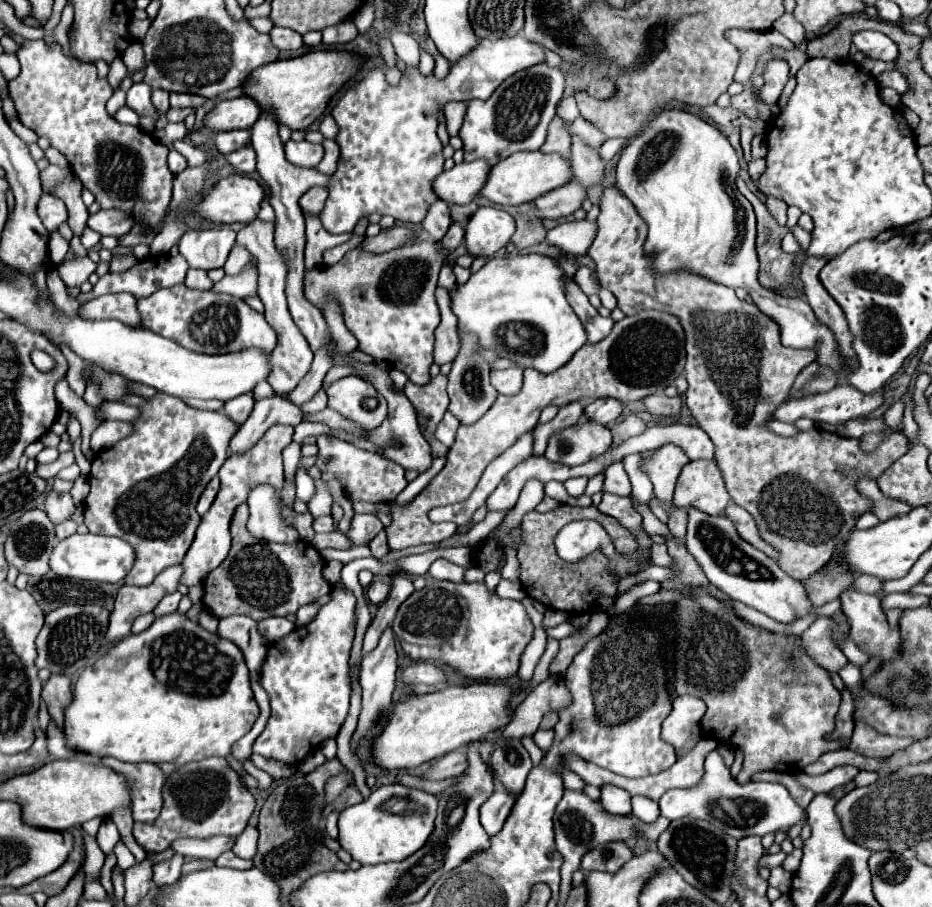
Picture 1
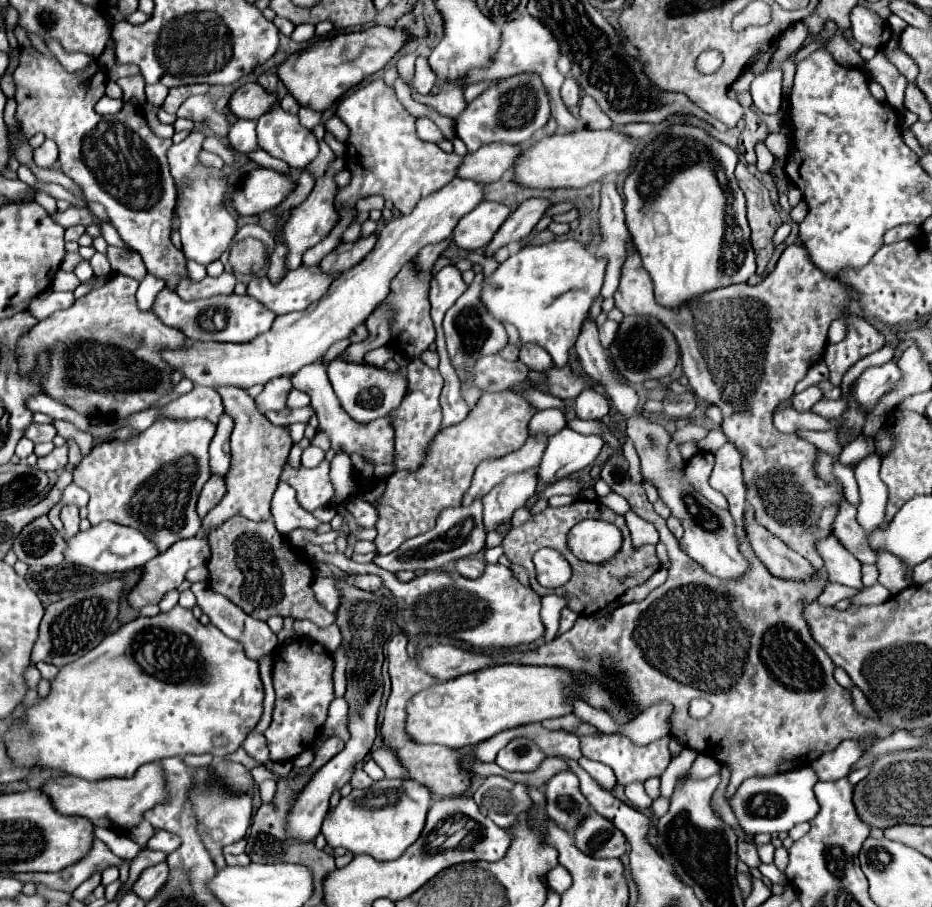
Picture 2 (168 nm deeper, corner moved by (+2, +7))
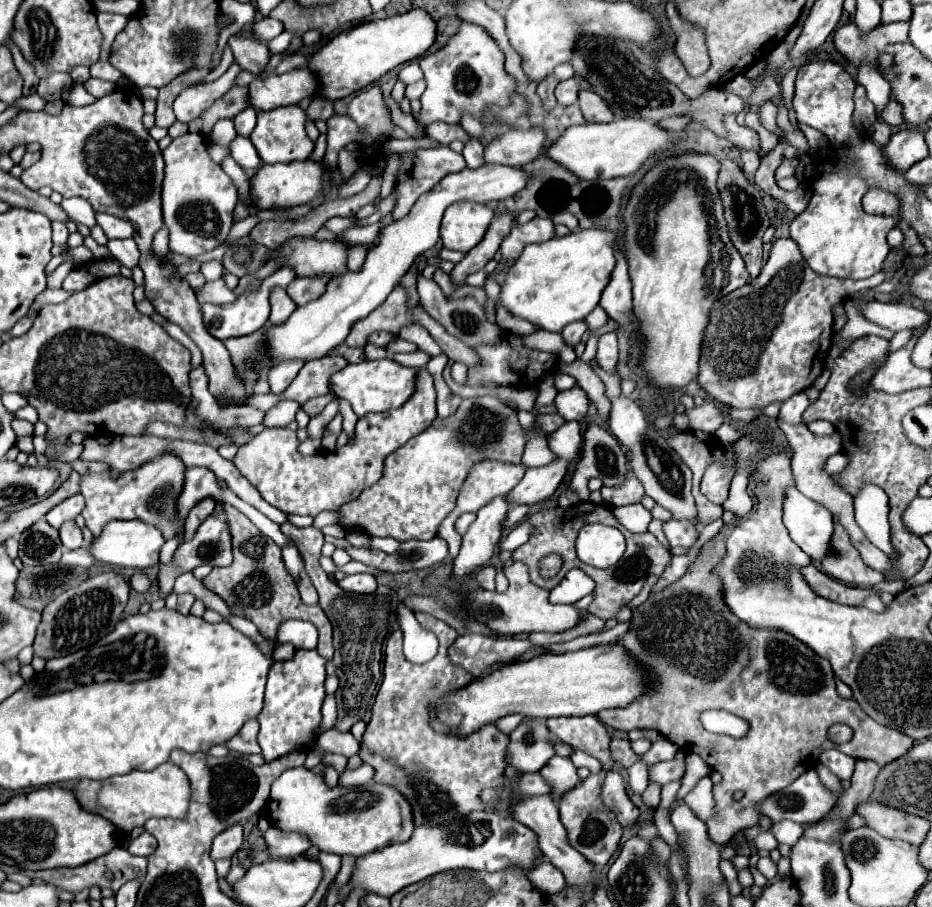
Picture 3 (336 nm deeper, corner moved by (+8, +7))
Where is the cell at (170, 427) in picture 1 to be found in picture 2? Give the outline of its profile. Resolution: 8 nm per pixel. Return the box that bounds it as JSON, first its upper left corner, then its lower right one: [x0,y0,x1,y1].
[74,416,216,554]

